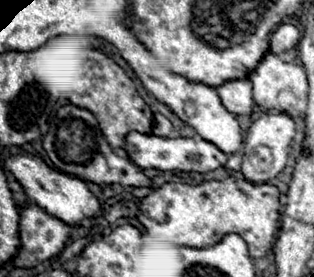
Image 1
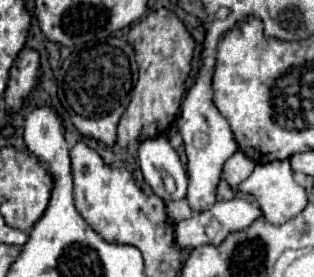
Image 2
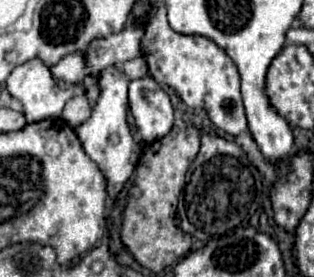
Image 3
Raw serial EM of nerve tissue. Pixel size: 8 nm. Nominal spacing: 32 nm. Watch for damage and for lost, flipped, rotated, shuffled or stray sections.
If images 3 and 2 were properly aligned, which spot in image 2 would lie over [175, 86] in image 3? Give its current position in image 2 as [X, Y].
[137, 190]

